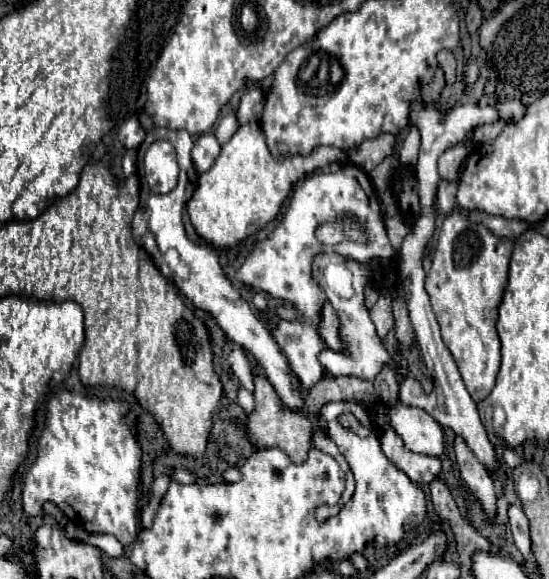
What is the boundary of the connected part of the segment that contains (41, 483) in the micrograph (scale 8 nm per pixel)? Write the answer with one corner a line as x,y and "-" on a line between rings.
62,391
50,399
38,457
24,479
22,501
28,515
38,515
42,503
52,501
88,533
110,533
122,545
134,543
140,531
136,491
142,449
124,423
126,411
128,407
120,401
88,399
74,391

